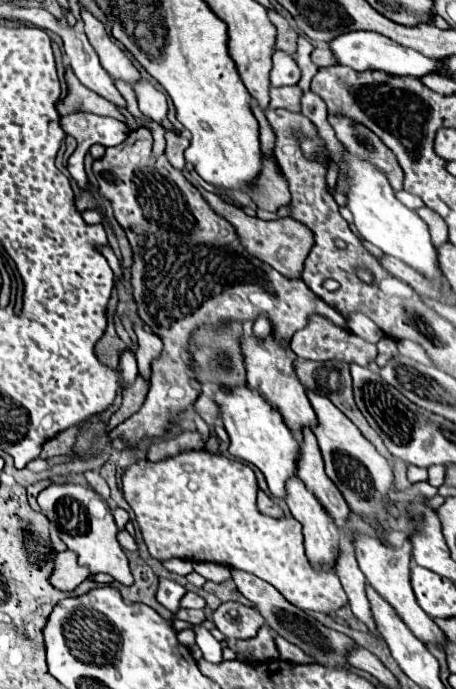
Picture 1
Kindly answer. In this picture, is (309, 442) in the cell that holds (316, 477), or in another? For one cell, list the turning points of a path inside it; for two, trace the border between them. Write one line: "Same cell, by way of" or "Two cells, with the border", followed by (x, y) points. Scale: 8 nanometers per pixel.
Same cell, by way of (316, 460)

